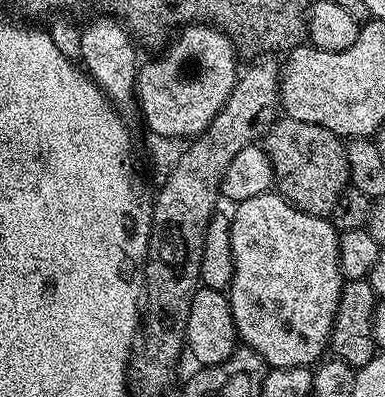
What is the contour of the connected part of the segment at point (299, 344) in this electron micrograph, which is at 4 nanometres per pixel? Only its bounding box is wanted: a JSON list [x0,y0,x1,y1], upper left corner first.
[227,191,343,369]

